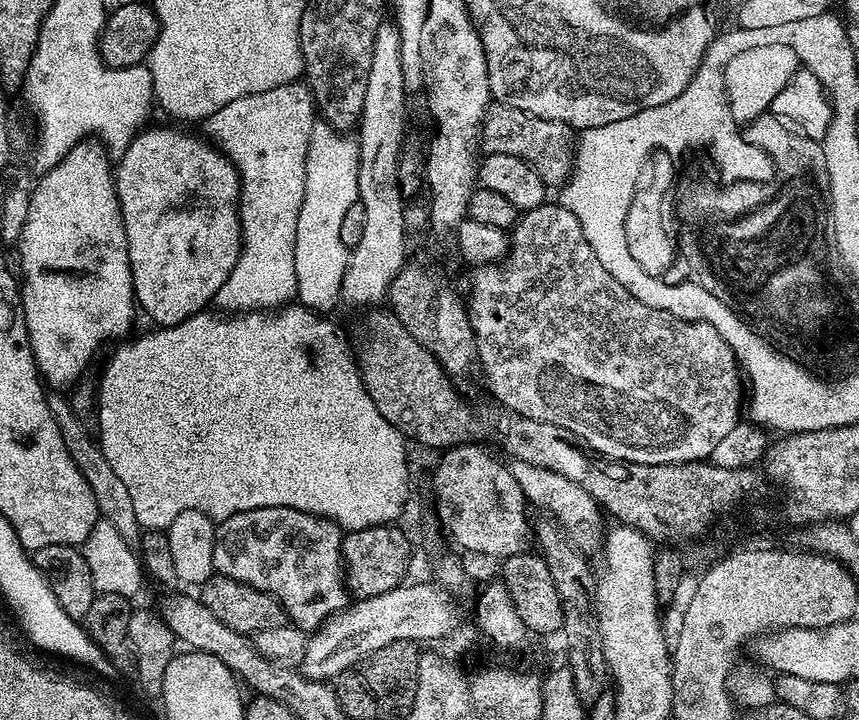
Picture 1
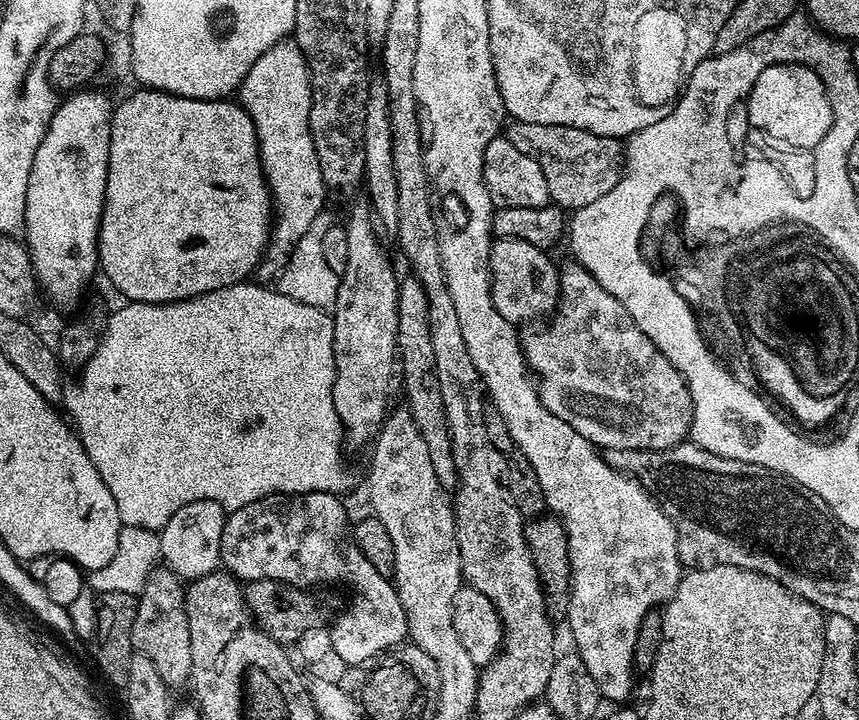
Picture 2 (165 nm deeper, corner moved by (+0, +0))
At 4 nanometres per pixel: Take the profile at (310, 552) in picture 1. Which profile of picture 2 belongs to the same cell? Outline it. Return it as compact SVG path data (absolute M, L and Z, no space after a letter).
M279 492L266 498L258 498L254 502L250 502L250 506L242 506L238 510L228 512L224 521L224 529L222 530L220 563L241 582L247 582L249 580L277 580L295 588L307 588L309 590L319 589L319 584L341 584L342 587L349 588L356 597L349 602L348 609L336 621L331 621L330 624L332 630L332 656L335 659L340 659L344 663L344 666L355 666L365 664L368 660L373 660L379 653L388 652L392 648L400 647L401 644L409 639L409 634L408 623L406 622L406 610L402 610L402 602L396 593L395 583L389 577L378 574L378 570L374 570L374 566L366 558L366 554L362 554L362 550L358 550L353 521L351 519L348 521L348 512L344 509L344 504L340 499L341 497L335 492L295 492L294 494L282 494Z

